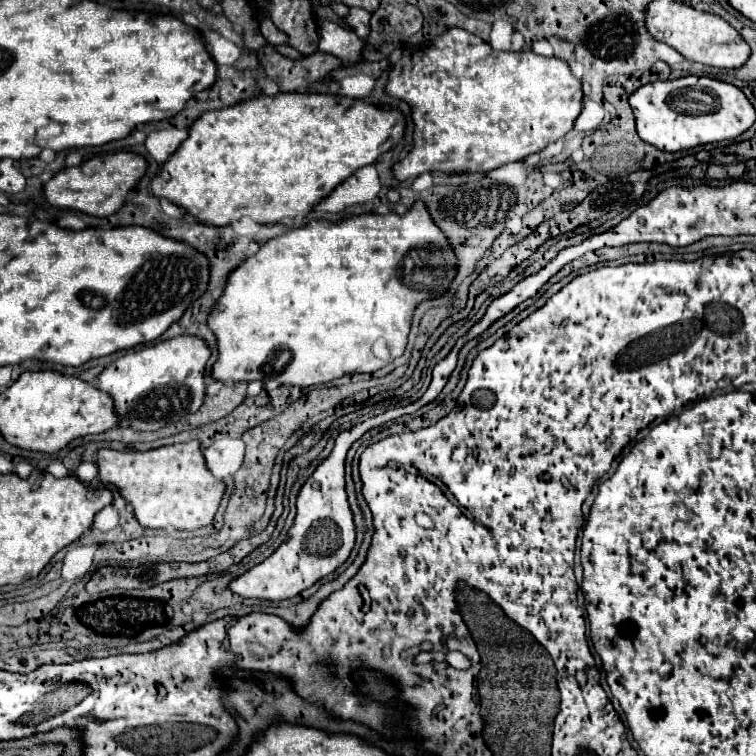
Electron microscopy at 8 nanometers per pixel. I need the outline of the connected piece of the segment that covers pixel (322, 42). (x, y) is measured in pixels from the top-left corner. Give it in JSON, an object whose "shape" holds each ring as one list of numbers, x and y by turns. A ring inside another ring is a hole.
{"shape":[[323,21,319,27,321,39,319,39,319,49,327,51,335,57,339,57,343,63,359,63,359,51,363,47,363,41,349,29,333,23,333,21]]}

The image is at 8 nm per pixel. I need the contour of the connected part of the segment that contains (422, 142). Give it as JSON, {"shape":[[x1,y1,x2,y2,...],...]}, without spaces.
{"shape":[[449,29,445,35,441,35,429,49,425,51,415,51,411,57,401,57,401,61,395,63,393,71,389,73,389,81,387,81,387,93,393,97,399,97,403,101,407,101,413,107,413,121,415,121,415,147,413,151,399,161,393,169,395,169,395,177,399,181,409,179,409,177,419,177,421,173,433,173,433,171,445,171,445,173,487,173,493,171,497,167,503,167,511,161,521,161,537,151,541,151,543,147,547,147,549,143,563,139,571,129,573,123,577,119,577,115,583,109,583,89,581,89,581,79,577,79,569,65,563,59,557,57,543,57,537,55,533,51,519,51,519,53,505,53,505,51,495,51,489,43,485,43,483,39,479,39,477,35,465,31,465,29]]}

